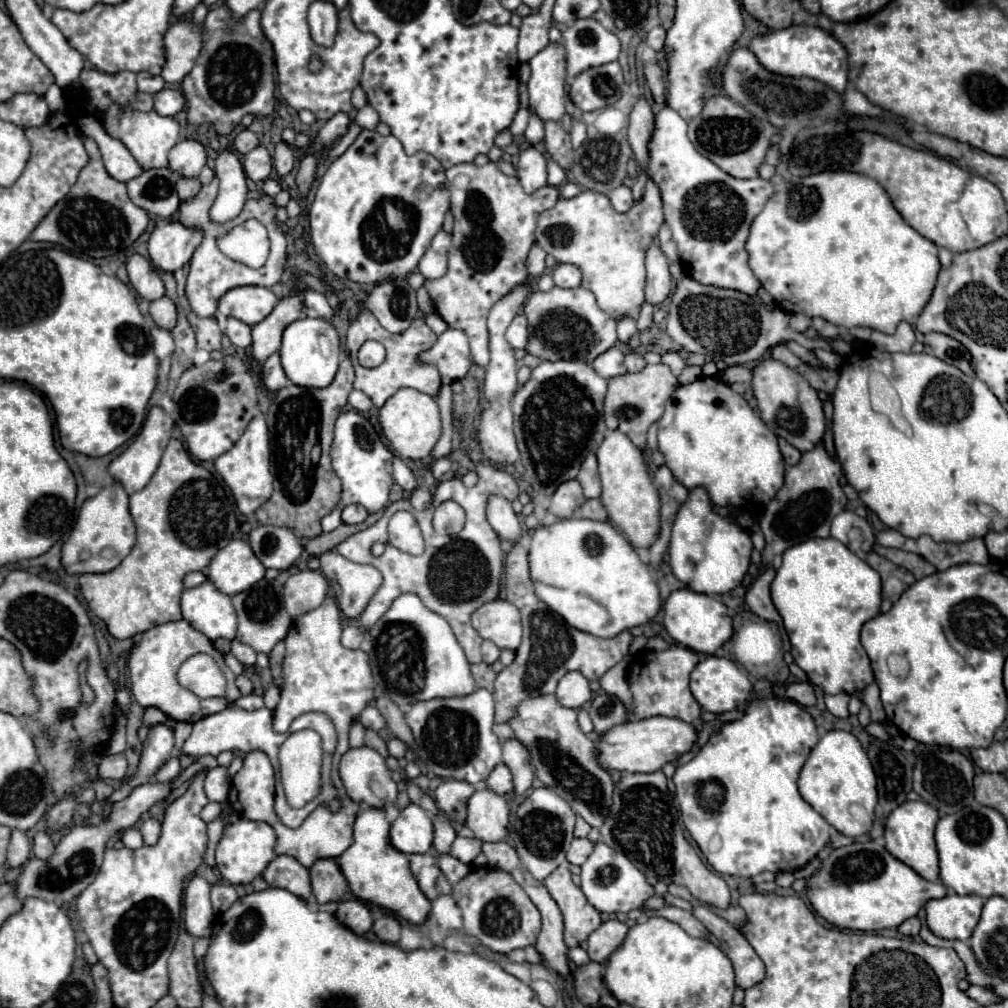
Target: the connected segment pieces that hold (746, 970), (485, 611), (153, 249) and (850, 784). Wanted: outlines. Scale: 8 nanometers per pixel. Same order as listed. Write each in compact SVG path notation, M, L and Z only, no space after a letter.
M694 906L692 914L720 940L722 952L730 958L734 966L738 988L748 990L764 980L766 976L764 962L758 958L758 954L754 952L754 948L740 930L730 926L724 918L720 918L706 906Z
M494 600L472 614L472 626L498 648L516 650L522 642L522 624L518 608L506 600Z
M160 222L148 240L152 264L162 272L176 272L194 254L202 240L202 232L186 228L180 222Z
M832 730L820 738L800 772L798 788L802 798L840 834L862 836L870 832L874 822L874 806L878 802L876 774L864 748L850 732Z

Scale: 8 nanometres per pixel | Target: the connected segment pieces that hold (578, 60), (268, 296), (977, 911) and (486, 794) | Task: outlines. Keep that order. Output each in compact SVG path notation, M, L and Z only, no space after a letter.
M594 18L576 20L562 32L562 46L566 50L566 72L568 78L580 72L608 64L620 54L620 40L608 32Z
M240 286L228 290L220 302L218 302L218 312L224 316L238 318L246 322L248 326L254 326L262 322L276 306L278 298L274 296L272 290L262 288L262 286Z
M950 892L948 896L926 904L926 922L936 936L966 942L980 920L982 906L984 898L980 896L960 896Z
M478 790L470 796L466 826L482 842L500 842L508 834L510 810L506 800L492 790Z

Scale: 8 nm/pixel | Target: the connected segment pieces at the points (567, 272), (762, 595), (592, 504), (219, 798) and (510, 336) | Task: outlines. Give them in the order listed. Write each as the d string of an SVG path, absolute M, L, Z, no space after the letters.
M556 264L556 268L552 270L552 278L554 278L554 284L560 288L578 288L582 274L576 266Z
M766 568L758 578L756 582L750 586L750 590L746 592L746 604L748 608L758 614L760 618L764 620L770 620L770 622L776 622L778 626L782 624L782 618L780 614L776 612L774 604L772 604L772 598L770 598L770 584L774 580L776 572L774 568Z
M586 500L584 506L580 508L580 514L582 514L582 518L588 518L588 520L600 520L600 522L608 520L606 508L602 506L600 500Z
M218 766L208 770L206 774L206 782L204 782L204 790L210 802L220 802L224 804L228 800L228 790L230 790L230 778L228 778L228 770Z
M518 314L512 324L506 330L506 340L512 348L526 348L528 342L528 326L526 326L526 316Z

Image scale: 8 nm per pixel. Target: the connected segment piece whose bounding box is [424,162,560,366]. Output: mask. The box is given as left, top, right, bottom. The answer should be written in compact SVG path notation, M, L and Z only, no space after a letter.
M488 162L484 166L476 164L456 164L446 170L448 186L452 192L452 216L454 216L454 232L452 232L452 246L448 252L448 272L440 280L426 280L424 288L428 290L436 314L442 316L442 320L450 328L458 328L468 334L470 338L470 350L472 360L478 366L486 366L490 360L488 354L488 328L486 318L494 302L498 302L502 296L506 296L514 286L526 282L526 256L534 244L534 230L538 216L544 210L550 210L560 194L554 186L544 186L542 190L536 190L534 194L526 194L518 182L518 178L506 176L496 162Z

